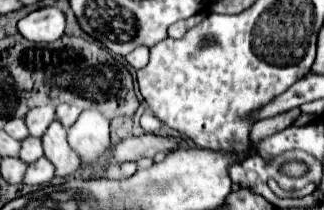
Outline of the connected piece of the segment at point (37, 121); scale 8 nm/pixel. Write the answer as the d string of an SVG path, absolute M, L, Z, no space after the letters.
M53 104L41 106L41 108L33 108L25 116L25 122L27 122L27 128L29 128L31 136L37 136L37 138L41 138L45 134L45 130L49 128L49 124L53 120L55 120L55 106Z

